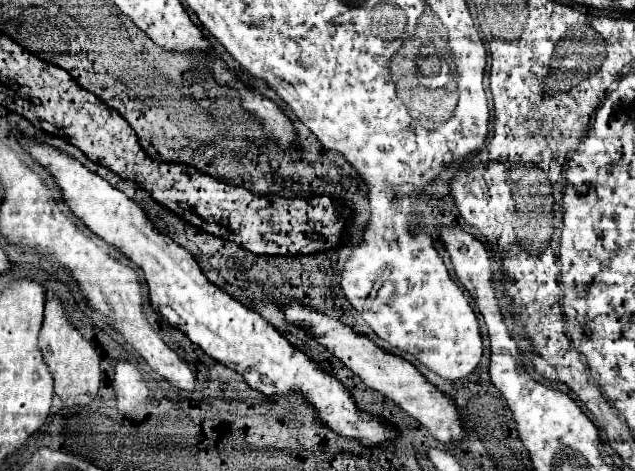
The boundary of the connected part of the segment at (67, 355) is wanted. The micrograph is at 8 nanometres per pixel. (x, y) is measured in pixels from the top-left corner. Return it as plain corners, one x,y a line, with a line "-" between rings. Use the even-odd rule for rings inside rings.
47,294
45,320
39,334
39,348
41,348
47,368
53,374
55,394
63,400
65,408
89,404
97,396
97,390
101,384
101,368
99,368
101,358
97,350
67,322
63,304
53,294

